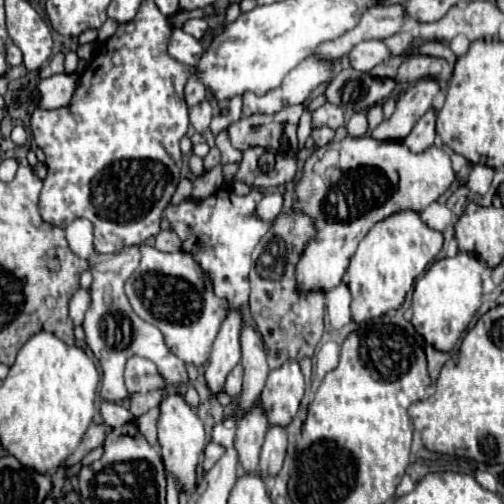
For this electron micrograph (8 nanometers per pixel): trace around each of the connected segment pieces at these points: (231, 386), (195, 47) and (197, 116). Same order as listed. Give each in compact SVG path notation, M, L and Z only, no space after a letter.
M237 364L237 366L229 372L229 376L227 376L227 380L225 380L225 392L227 392L231 398L237 398L237 396L239 396L239 392L241 392L241 380L243 380L243 366Z
M175 28L173 36L169 40L169 54L171 54L171 58L175 58L187 66L197 66L201 54L203 54L203 48L201 48L201 42L195 40L191 34L185 34L183 30Z
M205 98L205 102L189 108L189 120L197 132L205 132L209 128L211 116L213 116L213 108L211 108L211 102L207 98Z

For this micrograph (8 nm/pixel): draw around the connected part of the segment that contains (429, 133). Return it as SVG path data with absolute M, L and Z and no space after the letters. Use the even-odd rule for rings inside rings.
M429 108L423 118L415 124L413 132L403 140L403 144L411 150L411 152L423 152L427 150L429 146L433 146L433 140L435 140L435 110Z

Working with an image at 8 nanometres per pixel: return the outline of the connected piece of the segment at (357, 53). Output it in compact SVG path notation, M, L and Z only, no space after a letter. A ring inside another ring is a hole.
M363 40L353 48L353 58L349 54L349 60L353 60L351 66L355 70L369 72L371 68L381 64L389 56L391 56L391 52L389 52L389 48L385 46L383 40Z

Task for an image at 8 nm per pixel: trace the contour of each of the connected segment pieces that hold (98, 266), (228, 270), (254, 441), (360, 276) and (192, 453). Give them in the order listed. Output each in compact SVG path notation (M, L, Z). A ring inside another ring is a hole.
M129 246L115 254L99 254L91 248L91 256L85 256L87 250L79 250L79 254L89 262L89 270L93 274L91 284L91 304L85 312L85 342L93 350L95 358L101 364L103 370L103 384L101 384L101 396L109 402L121 402L129 398L129 390L123 380L123 366L127 358L131 356L143 356L155 362L161 378L165 378L165 390L173 390L177 386L183 386L189 382L185 362L177 358L163 342L163 334L157 330L157 326L145 322L139 318L133 308L129 306L129 300L125 296L125 282L127 278L137 270L139 266L139 248Z
M221 186L203 200L187 198L181 204L169 204L163 212L171 230L181 238L183 250L197 258L197 264L209 274L209 278L213 278L213 290L217 290L217 296L225 298L231 308L247 304L249 270L253 266L251 252L271 226L257 216L257 204L261 198L263 194L257 188L245 196L237 196L229 186Z
M261 404L251 408L239 420L235 448L239 452L239 462L243 472L257 472L259 452L261 452L261 444L267 428L269 428L269 422L265 422L265 410L261 410Z
M403 210L377 222L367 236L359 242L357 252L347 268L347 286L351 288L353 302L351 314L355 322L383 316L391 308L399 308L405 294L413 288L419 274L427 270L443 246L443 234L425 226L421 216L413 210Z
M167 392L163 400L159 402L159 408L161 408L161 414L157 420L157 430L159 430L159 444L161 444L161 456L163 456L165 470L177 478L177 486L181 490L191 490L197 486L197 466L205 450L203 422L189 408L189 404L179 392Z

